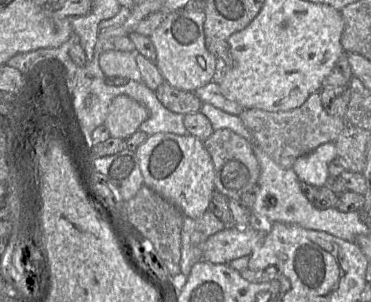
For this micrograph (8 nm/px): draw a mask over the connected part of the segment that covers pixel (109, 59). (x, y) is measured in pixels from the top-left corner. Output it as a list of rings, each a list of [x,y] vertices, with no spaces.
[[[136,50],[132,52],[104,51],[99,57],[100,68],[106,77],[119,76],[142,82],[142,76],[135,59],[136,53]]]

